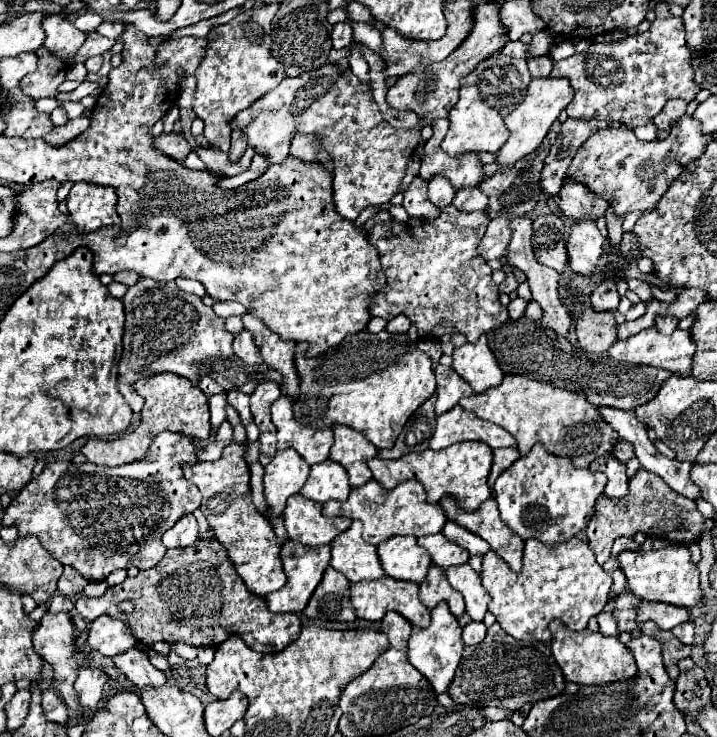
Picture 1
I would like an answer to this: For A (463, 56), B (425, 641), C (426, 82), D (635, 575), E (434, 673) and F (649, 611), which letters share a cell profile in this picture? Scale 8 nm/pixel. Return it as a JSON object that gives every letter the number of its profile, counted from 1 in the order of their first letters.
{"A":1,"B":2,"C":1,"D":3,"E":2,"F":4}

